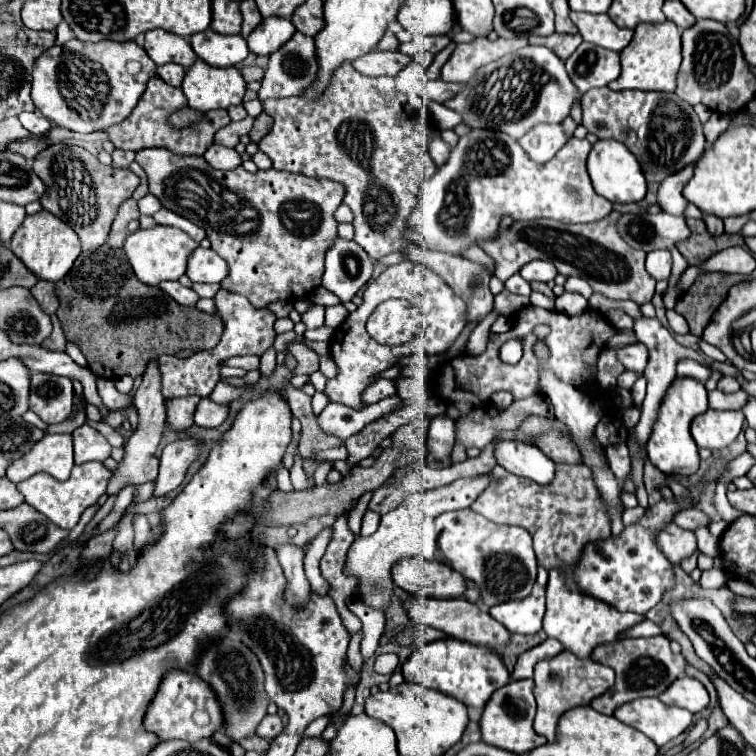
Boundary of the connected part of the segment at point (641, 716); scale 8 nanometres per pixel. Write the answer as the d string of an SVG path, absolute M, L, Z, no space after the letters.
M657 697L635 699L627 705L621 705L613 715L625 725L645 733L659 747L667 745L693 725L693 713L681 707L669 707Z

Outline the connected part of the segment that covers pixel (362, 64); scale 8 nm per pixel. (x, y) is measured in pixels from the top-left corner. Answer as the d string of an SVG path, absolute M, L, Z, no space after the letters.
M371 51L371 53L355 59L353 67L367 77L379 77L379 75L395 77L409 61L411 61L411 57L403 55L399 51L387 51L387 53Z

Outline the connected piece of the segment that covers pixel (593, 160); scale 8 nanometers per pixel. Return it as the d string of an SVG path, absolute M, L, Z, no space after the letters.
M613 139L597 141L589 153L587 171L595 191L613 203L637 203L647 193L647 181L645 181L643 169L639 167L639 161L619 141L613 141Z

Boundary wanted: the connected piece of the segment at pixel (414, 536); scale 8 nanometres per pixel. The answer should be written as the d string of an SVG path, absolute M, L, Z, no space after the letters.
M489 473L467 477L467 479L457 479L449 485L429 489L423 493L407 493L403 489L405 501L397 509L393 509L381 517L379 529L369 537L357 537L353 541L353 545L349 547L345 575L351 575L357 579L355 595L365 605L385 611L387 605L391 603L391 597L395 591L395 583L391 579L393 565L403 559L409 559L409 557L433 559L433 553L435 557L435 551L441 549L441 533L447 533L447 528L442 531L439 528L436 529L435 517L441 513L447 513L447 511L471 507L471 503L479 497L479 493L487 489L487 483L491 483Z

